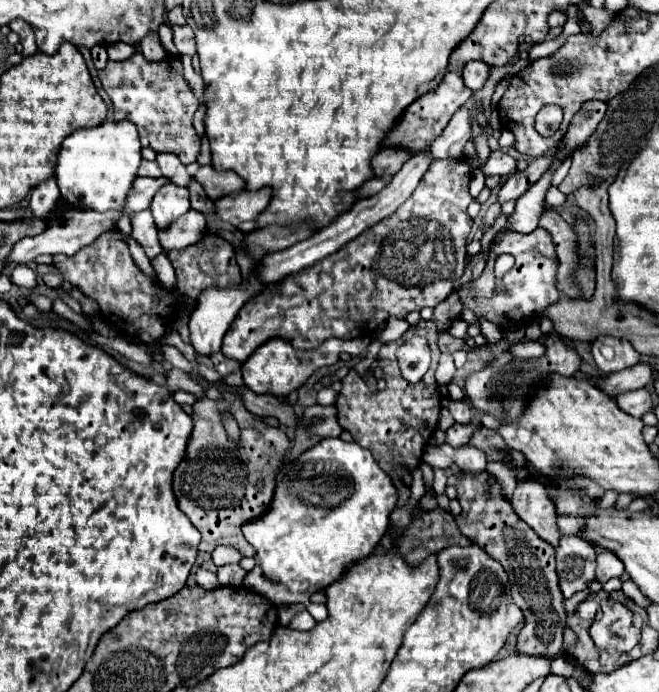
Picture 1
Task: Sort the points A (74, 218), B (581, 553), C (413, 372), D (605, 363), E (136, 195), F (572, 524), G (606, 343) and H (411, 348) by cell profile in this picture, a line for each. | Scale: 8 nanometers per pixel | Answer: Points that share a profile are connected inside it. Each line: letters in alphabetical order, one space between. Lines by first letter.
A
B
C H
D G
E
F

